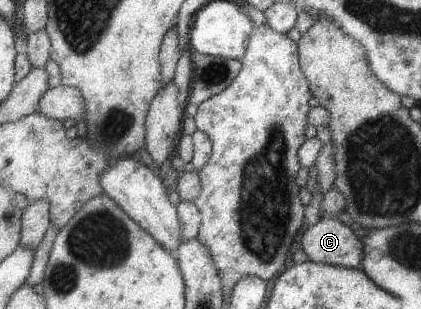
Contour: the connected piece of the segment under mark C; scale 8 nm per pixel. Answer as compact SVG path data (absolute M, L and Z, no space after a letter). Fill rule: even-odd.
M320 217L314 225L308 225L303 231L300 240L301 249L313 262L358 269L361 263L363 240L358 239L353 233L354 230L335 217Z

